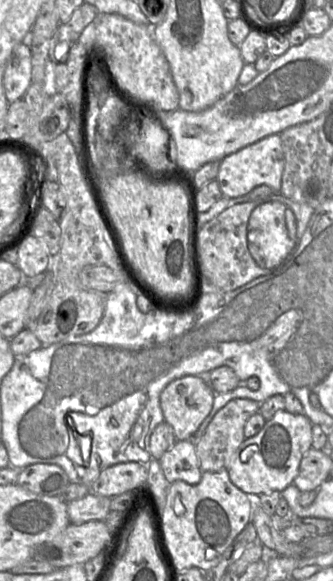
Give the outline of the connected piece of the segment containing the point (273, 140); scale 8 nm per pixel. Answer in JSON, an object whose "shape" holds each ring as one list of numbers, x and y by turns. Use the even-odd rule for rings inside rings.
{"shape":[[272,134,223,158,216,180,223,197,226,198,244,196,260,185,267,185,274,192,278,192,284,164,285,157,280,134]]}

